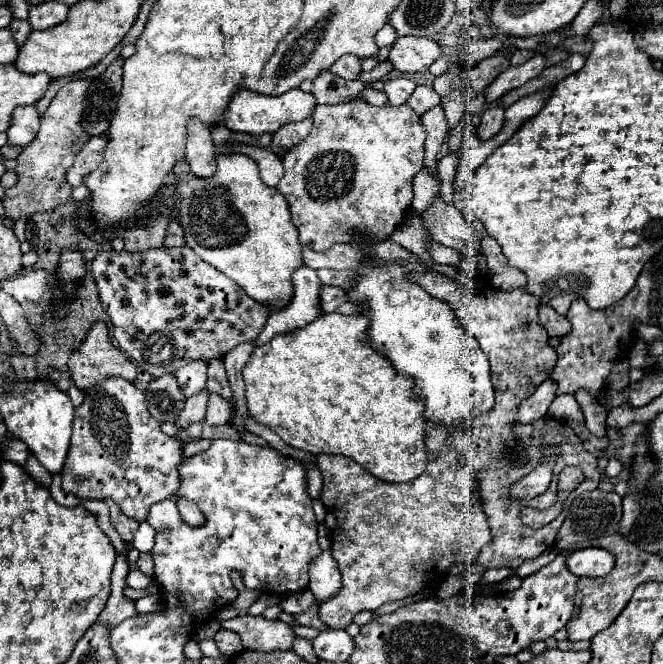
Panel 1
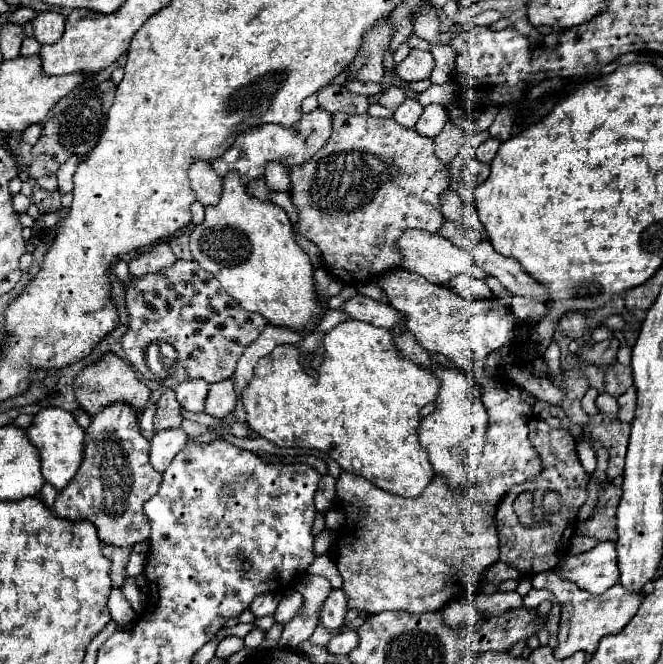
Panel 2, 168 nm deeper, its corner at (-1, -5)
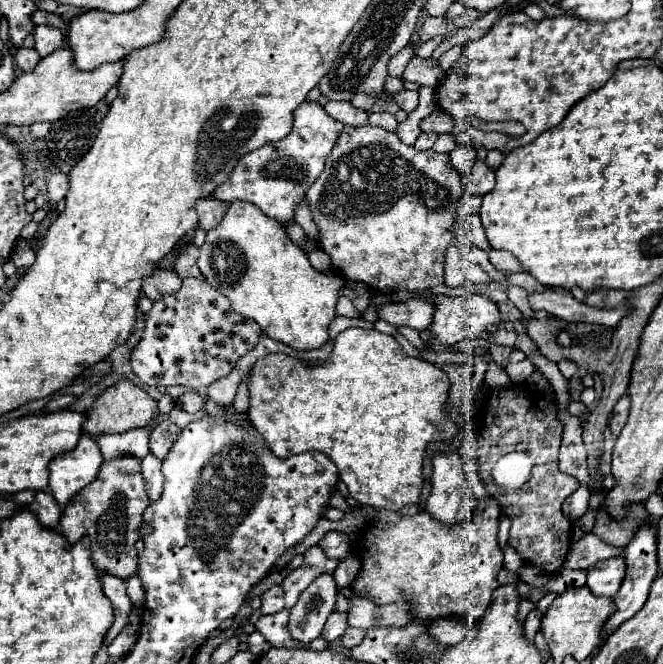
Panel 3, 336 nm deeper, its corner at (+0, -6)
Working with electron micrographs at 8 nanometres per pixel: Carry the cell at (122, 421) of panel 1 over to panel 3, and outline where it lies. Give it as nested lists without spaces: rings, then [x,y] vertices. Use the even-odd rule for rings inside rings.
[[[130,454],[104,460],[96,480],[74,494],[72,500],[62,508],[62,518],[58,526],[68,542],[80,540],[86,532],[92,542],[94,566],[98,566],[100,572],[112,572],[120,578],[130,578],[132,574],[136,574],[138,552],[134,544],[140,538],[142,512],[150,504],[140,464],[142,462]]]

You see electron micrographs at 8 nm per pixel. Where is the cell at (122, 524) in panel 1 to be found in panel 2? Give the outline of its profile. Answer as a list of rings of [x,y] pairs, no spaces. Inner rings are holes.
[[[101,545],[103,555],[111,561],[111,581],[113,581],[113,589],[121,589],[123,581],[127,577],[125,567],[129,561],[129,553],[133,551],[131,547],[113,547],[113,545]]]

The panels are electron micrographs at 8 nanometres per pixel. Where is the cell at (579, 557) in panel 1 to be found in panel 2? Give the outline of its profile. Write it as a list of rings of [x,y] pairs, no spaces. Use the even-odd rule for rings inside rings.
[[[597,543],[591,551],[561,559],[557,575],[577,583],[589,593],[605,593],[619,581],[615,543]]]

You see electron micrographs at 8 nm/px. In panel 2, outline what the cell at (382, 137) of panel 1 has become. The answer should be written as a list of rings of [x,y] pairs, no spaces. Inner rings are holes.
[[[335,113],[333,115],[333,133],[331,133],[331,139],[329,143],[317,151],[313,155],[311,161],[307,161],[305,165],[297,167],[297,169],[289,169],[289,175],[291,175],[291,183],[293,183],[293,189],[291,189],[291,201],[293,205],[297,207],[299,211],[299,231],[303,233],[303,237],[307,237],[309,241],[313,241],[319,249],[321,249],[321,255],[323,255],[323,261],[325,261],[325,267],[345,285],[357,285],[357,283],[365,283],[365,281],[371,281],[373,277],[385,273],[385,271],[391,271],[391,269],[399,269],[401,267],[401,253],[397,249],[397,239],[401,237],[401,233],[405,233],[407,229],[423,229],[423,231],[429,231],[429,233],[439,233],[439,229],[443,227],[445,223],[445,217],[441,213],[441,193],[445,193],[445,189],[449,189],[449,179],[451,179],[451,171],[449,171],[449,165],[441,165],[439,157],[435,155],[433,151],[433,139],[429,137],[423,137],[419,135],[415,129],[403,129],[397,121],[393,119],[375,119],[375,117],[369,117],[367,113],[363,115],[347,115],[347,113]]]

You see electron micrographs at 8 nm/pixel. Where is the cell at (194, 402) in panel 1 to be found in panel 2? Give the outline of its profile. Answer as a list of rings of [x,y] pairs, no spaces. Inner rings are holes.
[[[181,427],[155,433],[151,437],[151,451],[149,451],[149,461],[153,469],[163,473],[167,465],[173,461],[173,457],[185,447],[185,441],[187,441],[187,435]]]

